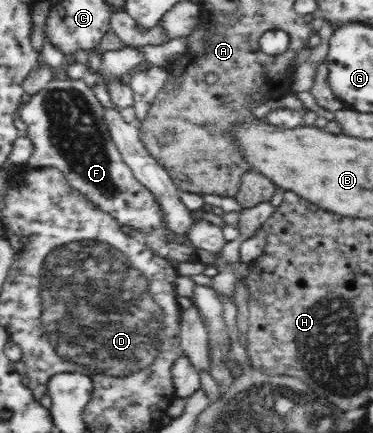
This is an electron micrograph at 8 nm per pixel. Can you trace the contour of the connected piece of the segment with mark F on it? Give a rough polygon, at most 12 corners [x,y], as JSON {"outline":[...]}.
{"outline":[[82,78],[19,106],[33,153],[156,256],[198,260],[109,136]]}

